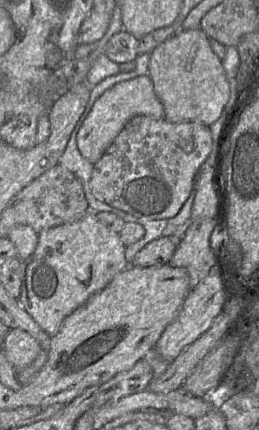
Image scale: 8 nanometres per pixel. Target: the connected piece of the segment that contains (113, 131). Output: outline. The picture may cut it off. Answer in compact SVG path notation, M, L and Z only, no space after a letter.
M141 75L116 83L97 98L76 134L77 147L81 155L95 164L129 120L137 115L164 119L163 104L155 93L149 75Z

